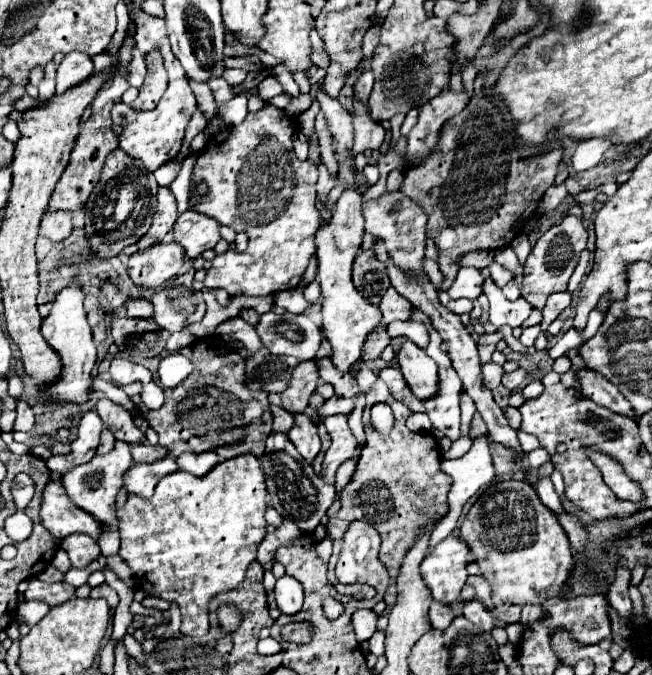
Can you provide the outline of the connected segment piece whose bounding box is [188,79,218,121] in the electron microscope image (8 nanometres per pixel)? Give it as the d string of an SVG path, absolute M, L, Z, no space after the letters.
M188 79L188 83L190 83L190 87L192 87L192 91L194 91L196 99L198 99L200 109L204 111L206 119L210 121L210 119L216 115L216 107L218 107L218 105L214 103L214 97L212 97L210 87L208 87L204 81L194 81L194 79Z

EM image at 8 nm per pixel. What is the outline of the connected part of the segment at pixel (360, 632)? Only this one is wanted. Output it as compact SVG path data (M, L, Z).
M358 609L352 613L352 627L358 643L372 637L372 633L376 631L376 621L378 621L378 615L372 609Z

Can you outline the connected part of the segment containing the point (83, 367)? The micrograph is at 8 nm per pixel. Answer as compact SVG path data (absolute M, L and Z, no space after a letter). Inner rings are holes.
M74 277L68 287L60 289L50 303L50 313L48 317L42 319L42 335L48 341L48 345L60 355L62 359L62 373L60 377L46 389L50 397L58 401L76 401L82 403L88 399L88 393L92 391L90 385L90 371L96 361L96 343L92 341L92 331L90 325L86 323L86 311L84 311L84 289Z

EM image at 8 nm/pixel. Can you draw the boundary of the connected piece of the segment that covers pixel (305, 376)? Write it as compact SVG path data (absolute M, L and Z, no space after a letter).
M316 359L298 363L294 373L292 373L288 389L282 393L282 407L290 413L304 411L304 407L308 405L308 399L314 393L316 385L318 385Z

